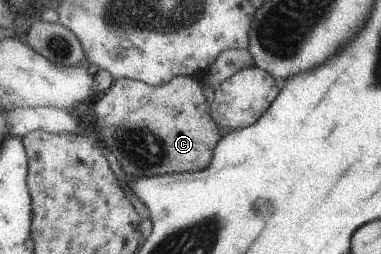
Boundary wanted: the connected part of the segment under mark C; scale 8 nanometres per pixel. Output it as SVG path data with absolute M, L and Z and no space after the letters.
M198 76L175 77L161 86L120 78L91 104L95 110L95 130L100 134L104 146L116 156L129 179L203 170L209 166L215 145L224 133L210 116L210 106Z

